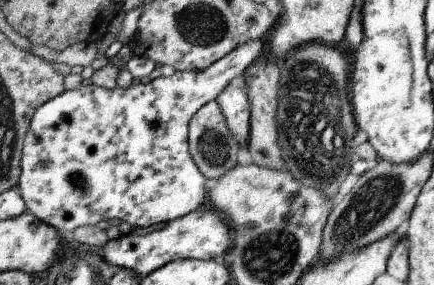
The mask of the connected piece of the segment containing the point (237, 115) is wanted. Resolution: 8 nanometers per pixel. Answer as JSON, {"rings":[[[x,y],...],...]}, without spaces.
{"rings":[[[226,87],[222,95],[216,100],[226,119],[231,135],[238,139],[240,149],[249,144],[249,98],[241,88]]]}

